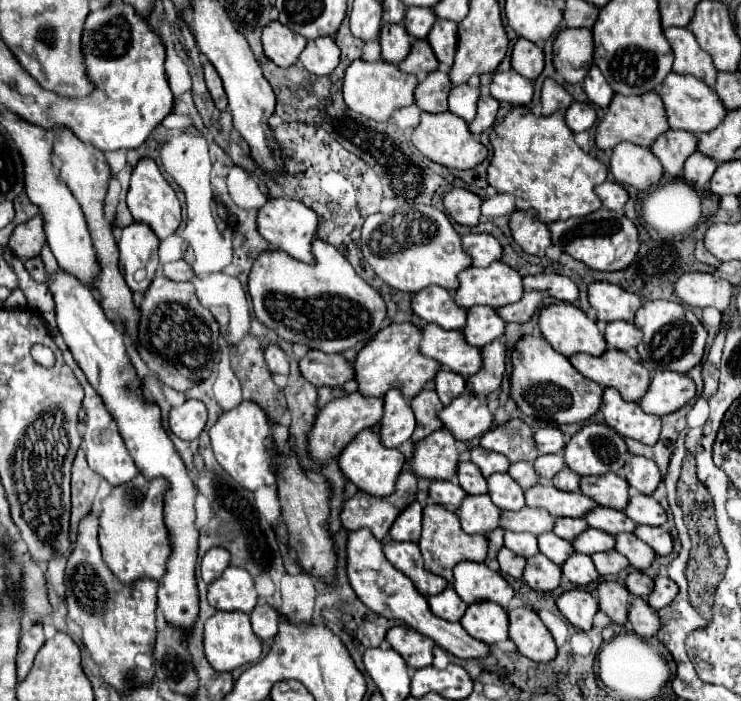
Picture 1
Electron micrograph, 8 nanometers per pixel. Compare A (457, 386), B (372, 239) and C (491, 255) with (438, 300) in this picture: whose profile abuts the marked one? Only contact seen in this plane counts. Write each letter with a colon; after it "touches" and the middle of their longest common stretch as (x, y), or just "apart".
A: apart
B: touches (432, 285)
C: apart

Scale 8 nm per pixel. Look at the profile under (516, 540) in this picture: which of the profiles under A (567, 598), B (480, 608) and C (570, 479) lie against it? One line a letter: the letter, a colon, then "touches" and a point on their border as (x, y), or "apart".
A: apart
B: apart
C: apart

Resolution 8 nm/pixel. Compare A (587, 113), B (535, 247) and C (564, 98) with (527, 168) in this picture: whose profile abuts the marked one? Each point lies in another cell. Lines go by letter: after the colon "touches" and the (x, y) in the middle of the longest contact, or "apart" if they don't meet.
A: touches (567, 123)
B: touches (536, 215)
C: touches (553, 113)

